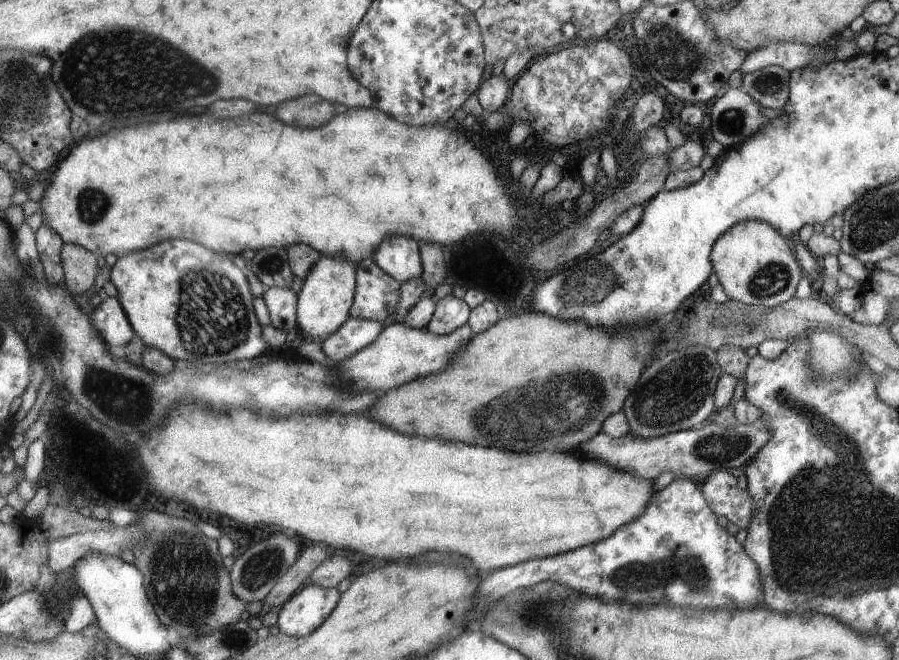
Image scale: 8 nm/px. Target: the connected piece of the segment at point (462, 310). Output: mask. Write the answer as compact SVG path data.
M453 295L444 296L436 302L434 315L427 327L432 334L443 336L468 323L470 315L471 306L466 301Z

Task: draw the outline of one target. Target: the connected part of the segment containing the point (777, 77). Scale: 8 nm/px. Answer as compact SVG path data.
M766 66L744 75L740 90L762 107L782 109L790 96L790 73L780 66Z

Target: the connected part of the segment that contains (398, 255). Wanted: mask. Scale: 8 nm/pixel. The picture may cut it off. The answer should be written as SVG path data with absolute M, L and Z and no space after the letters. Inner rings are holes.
M388 236L372 256L384 272L401 284L423 275L423 256L412 238Z

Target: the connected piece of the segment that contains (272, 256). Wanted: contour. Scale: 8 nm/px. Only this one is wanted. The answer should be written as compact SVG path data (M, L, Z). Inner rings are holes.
M266 248L256 254L256 266L254 266L254 258L251 264L252 272L256 270L256 276L264 286L292 288L295 275L292 273L286 252L276 248Z

